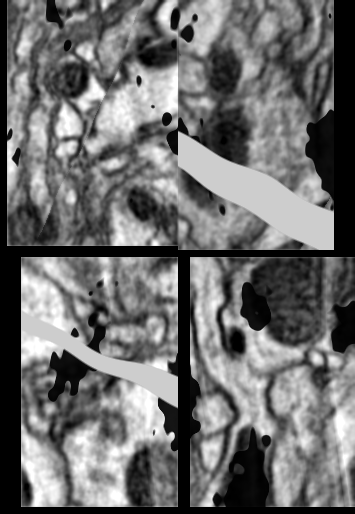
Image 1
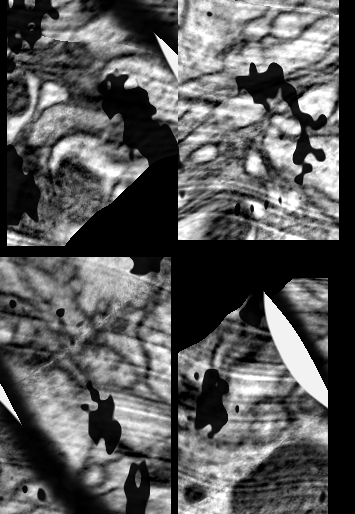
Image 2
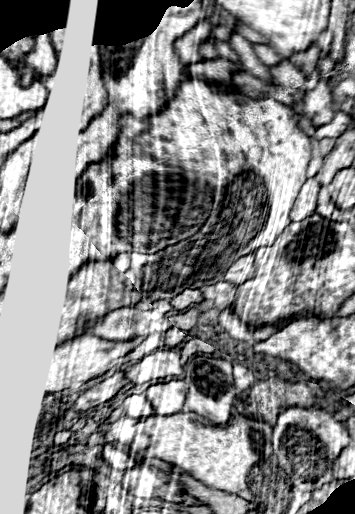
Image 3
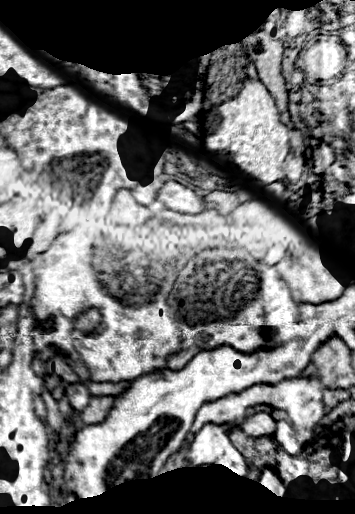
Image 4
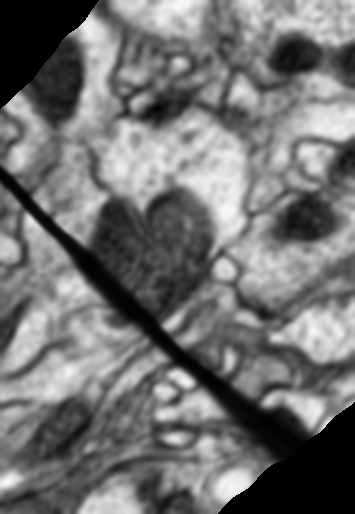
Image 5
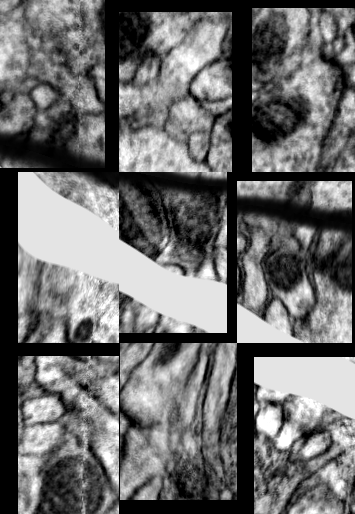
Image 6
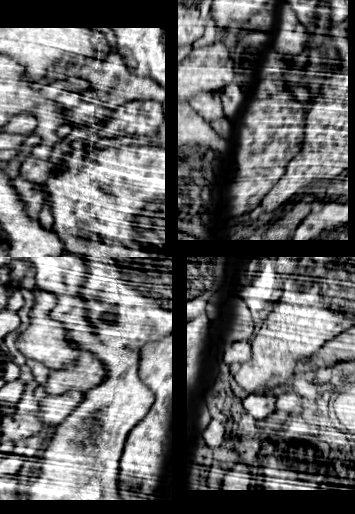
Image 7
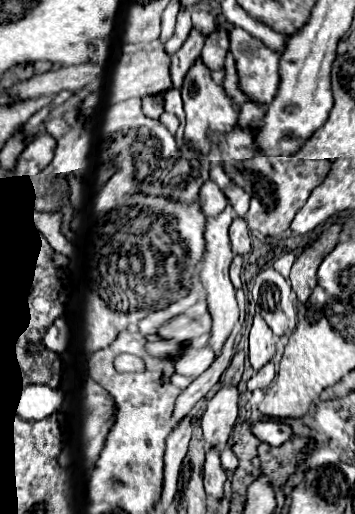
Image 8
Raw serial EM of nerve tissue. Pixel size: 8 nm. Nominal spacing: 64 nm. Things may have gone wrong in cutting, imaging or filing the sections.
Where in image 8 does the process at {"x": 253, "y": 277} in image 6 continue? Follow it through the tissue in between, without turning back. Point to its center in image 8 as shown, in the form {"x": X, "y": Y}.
{"x": 222, "y": 407}

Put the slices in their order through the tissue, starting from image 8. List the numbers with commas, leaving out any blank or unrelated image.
8, 2, 7, 4, 1, 3, 5, 6

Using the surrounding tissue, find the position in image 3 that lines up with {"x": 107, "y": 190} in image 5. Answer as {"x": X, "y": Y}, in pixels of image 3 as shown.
{"x": 154, "y": 156}

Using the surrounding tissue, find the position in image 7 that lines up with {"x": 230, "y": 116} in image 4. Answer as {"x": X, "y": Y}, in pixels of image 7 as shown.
{"x": 307, "y": 298}

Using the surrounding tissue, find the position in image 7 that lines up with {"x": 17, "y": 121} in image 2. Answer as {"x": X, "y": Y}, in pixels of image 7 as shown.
{"x": 267, "y": 274}

